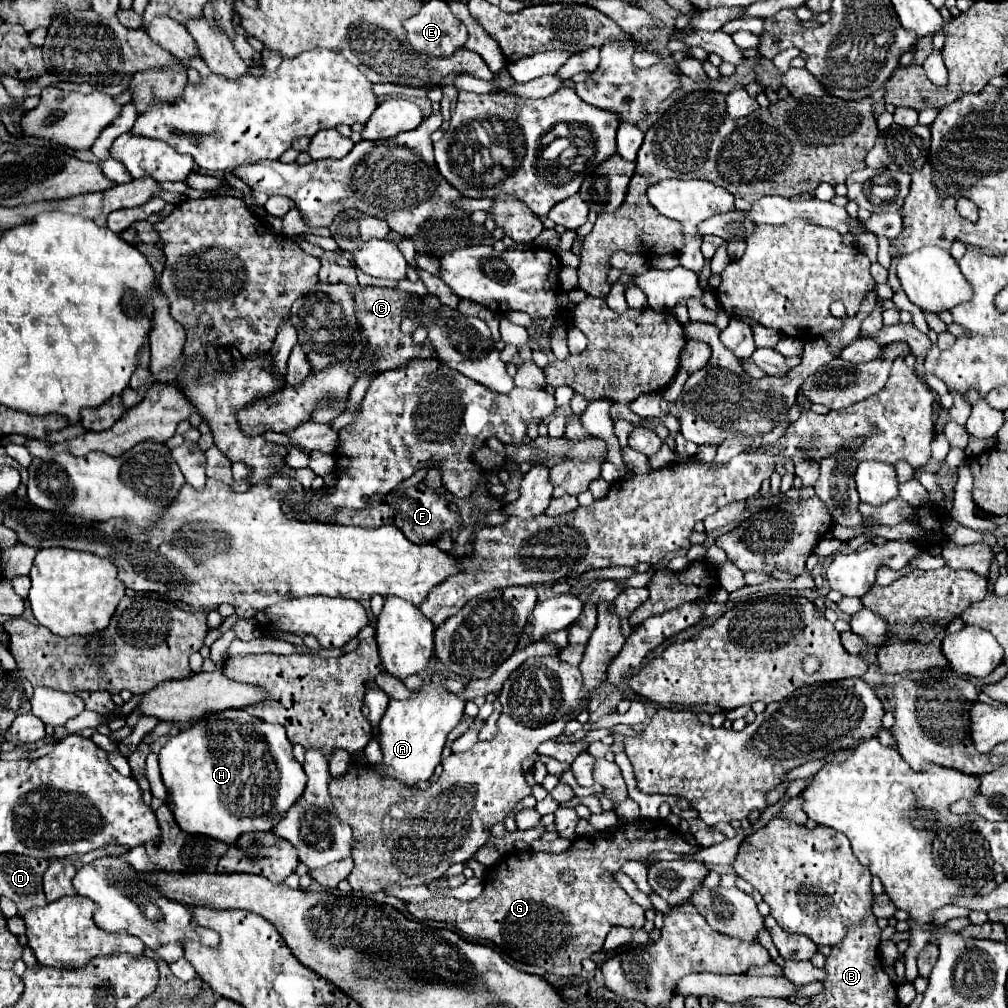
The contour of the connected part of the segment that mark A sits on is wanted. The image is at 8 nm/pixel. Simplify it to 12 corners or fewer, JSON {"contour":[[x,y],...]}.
{"contour":[[426,678],[390,700],[372,770],[404,786],[428,780],[464,700]]}

